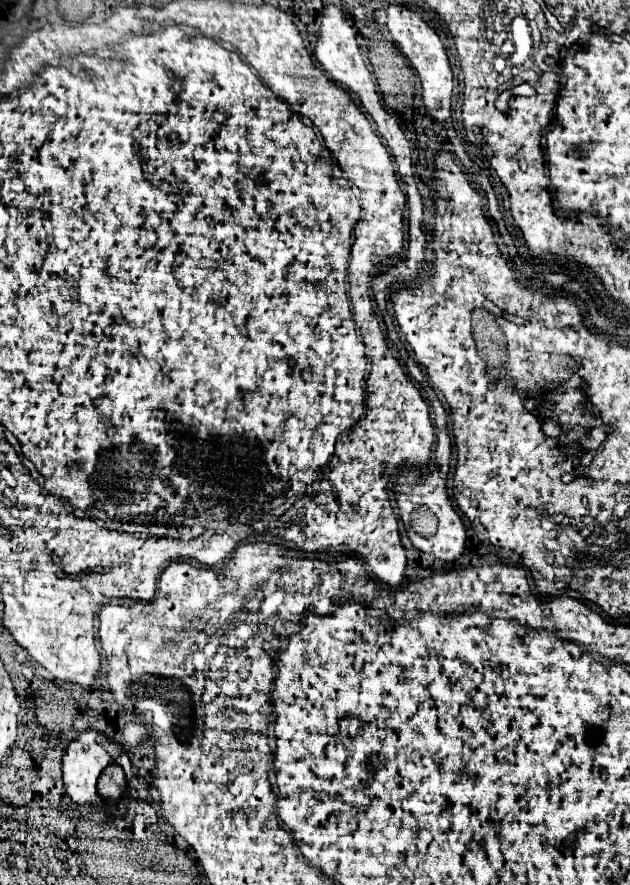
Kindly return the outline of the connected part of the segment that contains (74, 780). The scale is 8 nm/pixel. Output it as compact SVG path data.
M87 729L69 743L63 755L65 791L75 805L103 805L97 795L97 779L111 763L111 757L99 743L99 733Z

